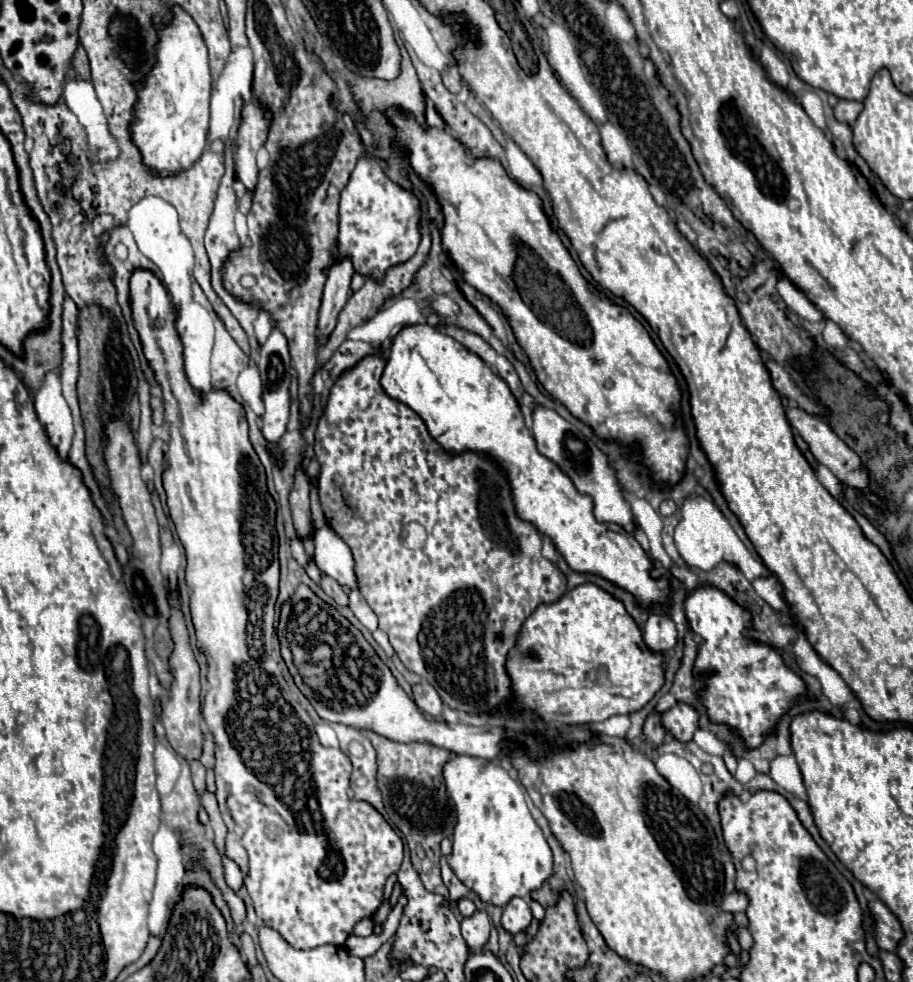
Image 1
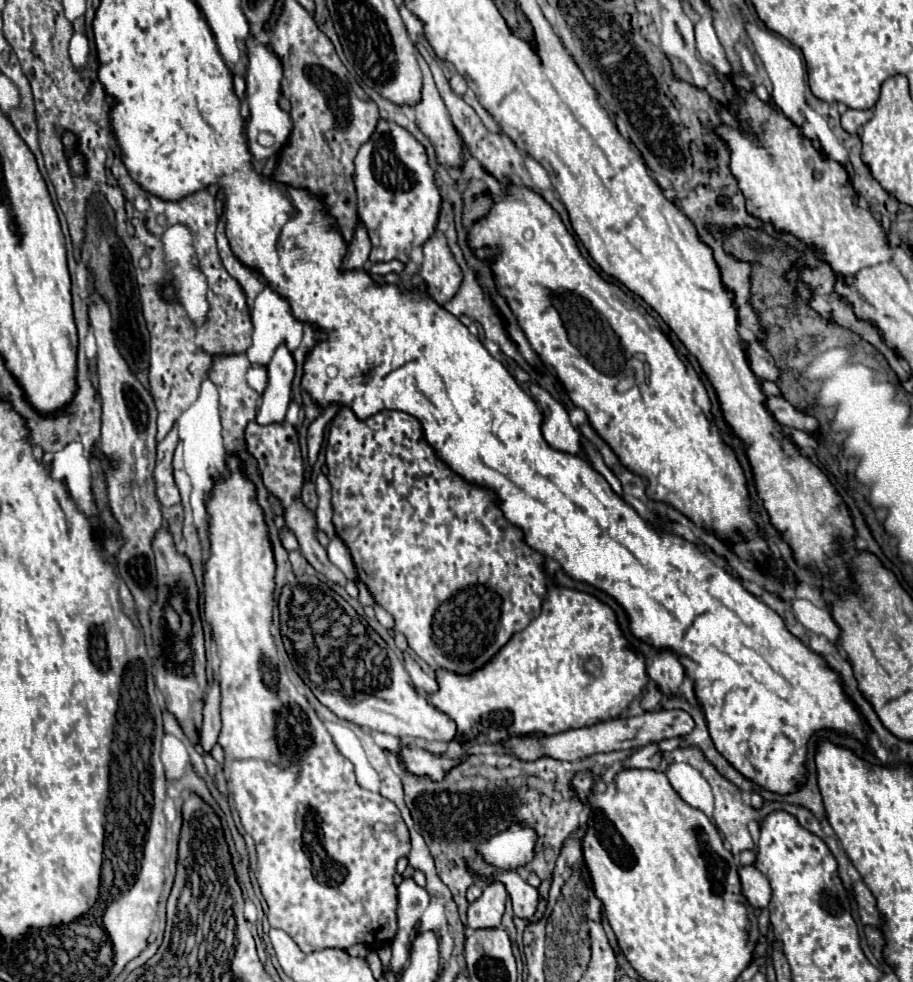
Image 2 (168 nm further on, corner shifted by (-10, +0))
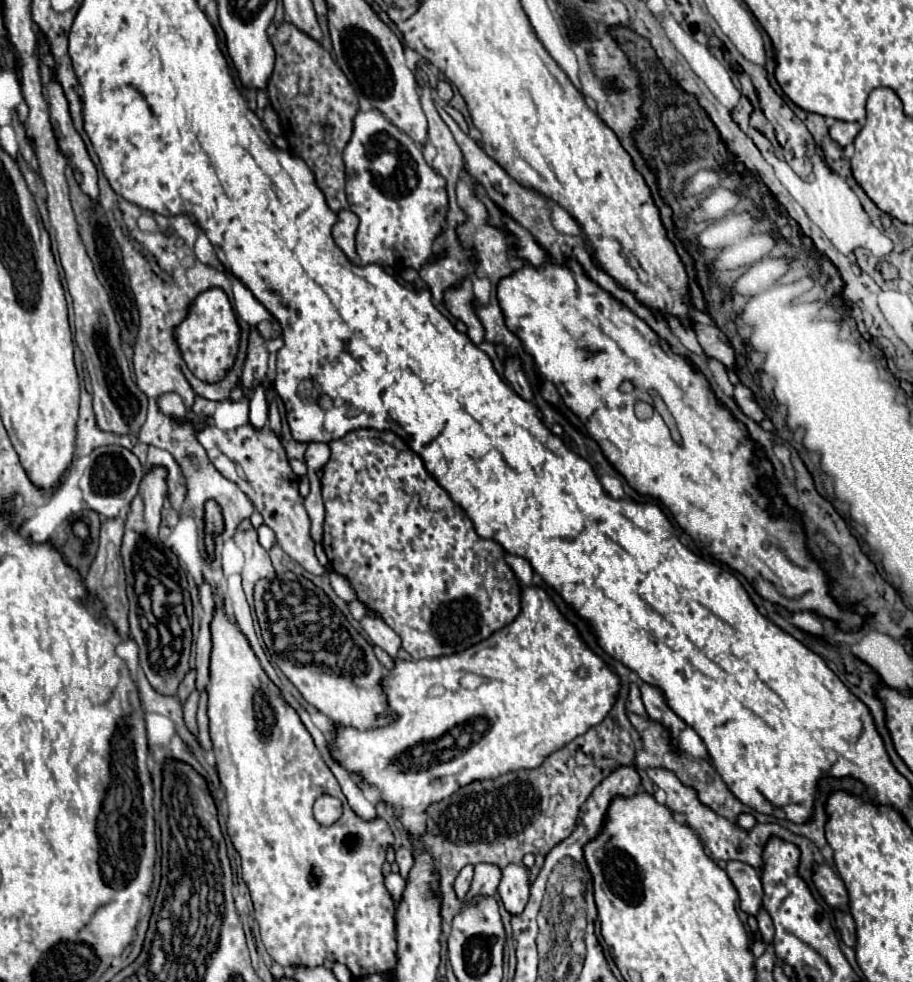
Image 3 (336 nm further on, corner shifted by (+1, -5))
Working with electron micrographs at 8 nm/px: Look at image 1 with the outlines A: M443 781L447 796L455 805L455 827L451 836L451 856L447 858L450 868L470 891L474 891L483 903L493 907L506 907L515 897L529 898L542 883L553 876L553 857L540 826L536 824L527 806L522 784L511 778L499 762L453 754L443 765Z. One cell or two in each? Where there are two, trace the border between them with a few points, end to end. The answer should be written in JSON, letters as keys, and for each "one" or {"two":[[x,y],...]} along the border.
{"A":"one"}

